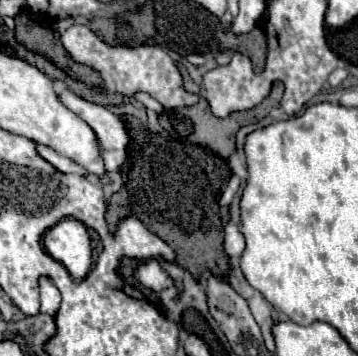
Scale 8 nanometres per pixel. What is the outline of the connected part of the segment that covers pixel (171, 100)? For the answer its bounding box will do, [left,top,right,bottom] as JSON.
[60,24,200,108]

